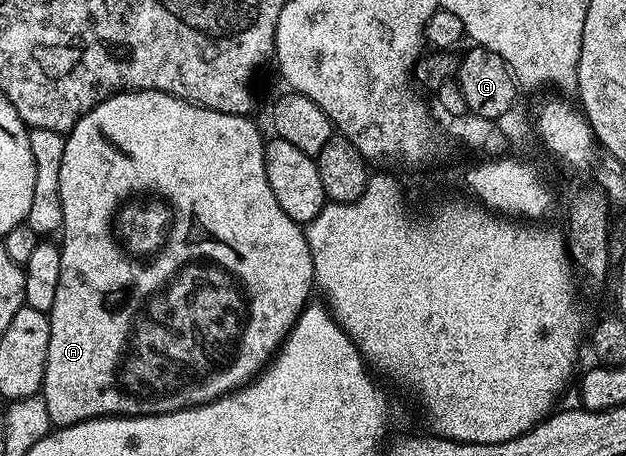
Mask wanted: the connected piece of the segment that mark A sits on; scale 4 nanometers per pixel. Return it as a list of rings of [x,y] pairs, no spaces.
[[[118,92],[115,96],[108,96],[101,103],[96,104],[85,116],[79,118],[77,125],[65,136],[65,149],[63,150],[63,166],[59,166],[59,198],[63,202],[63,222],[59,233],[59,286],[55,290],[55,306],[49,311],[49,325],[51,326],[51,342],[47,346],[47,366],[45,367],[45,381],[41,383],[40,395],[47,402],[47,414],[50,425],[57,428],[66,428],[84,420],[100,420],[106,416],[158,416],[171,414],[184,408],[198,408],[201,404],[210,404],[221,396],[228,396],[230,392],[250,383],[272,361],[275,353],[285,343],[289,331],[295,326],[301,312],[310,303],[315,292],[313,278],[313,263],[311,250],[305,237],[305,228],[287,218],[283,206],[279,206],[275,194],[271,194],[271,186],[267,182],[265,169],[265,140],[261,132],[252,124],[249,116],[236,116],[223,114],[219,110],[204,108],[193,104],[189,100],[180,100],[166,92]]]

